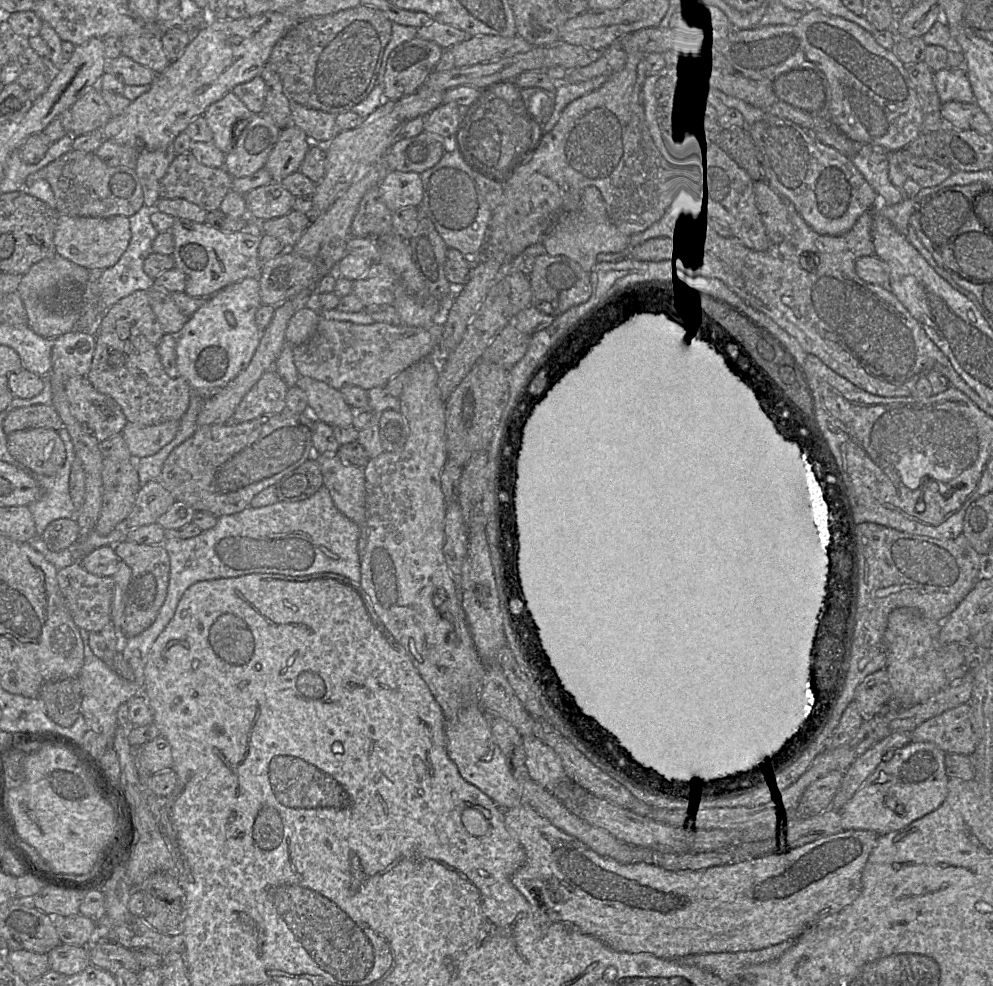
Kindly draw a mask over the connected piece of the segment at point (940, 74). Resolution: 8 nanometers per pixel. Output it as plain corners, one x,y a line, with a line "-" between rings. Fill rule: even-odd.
942,69
934,73
934,82
942,104
957,101
971,103
974,95
965,69

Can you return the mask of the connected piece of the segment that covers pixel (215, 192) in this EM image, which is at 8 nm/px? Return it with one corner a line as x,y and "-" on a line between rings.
186,152
175,156
159,184
160,198
184,199
207,212
218,210
232,190
233,177
224,167
209,167
200,163
195,156

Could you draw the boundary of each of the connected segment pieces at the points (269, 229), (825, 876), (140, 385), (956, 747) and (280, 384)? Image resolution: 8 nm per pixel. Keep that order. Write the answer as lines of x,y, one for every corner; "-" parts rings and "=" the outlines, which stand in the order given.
292,210
288,214
260,222
263,234
278,239
286,249
291,249
311,223
307,214
=
525,803
504,810
504,820
510,832
524,848
526,855
523,865
515,871
511,882
525,896
531,906
535,903
535,898
537,897
537,906
550,917
557,921
575,925
582,933
597,938
613,950
628,953
647,952
656,957
666,959
684,957
690,954
759,950
788,939
797,938
825,917
836,914
850,905
859,896
862,888
863,869
879,837
877,833
870,830
842,830
836,834
806,844
794,851
780,853
780,855
768,855
746,861
733,861
725,865
702,870
671,871
644,862
622,864
612,858
601,856
577,838
558,829
=
129,327
97,333
96,348
86,377
97,391
111,396
120,405
128,422
145,426
180,420
192,396
192,387
186,379
166,373
156,345
143,335
131,335
=
969,704
947,710
911,731
911,742
931,742
946,753
971,756
976,735
971,723
=
274,368
268,370
243,397
232,420
245,422
265,414
283,412
288,388

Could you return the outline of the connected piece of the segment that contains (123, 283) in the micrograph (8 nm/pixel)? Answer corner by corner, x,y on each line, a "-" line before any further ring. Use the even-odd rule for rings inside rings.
143,205
142,208
129,217
131,240
119,261
101,272
93,272
98,281
98,301
101,302
102,315
105,311
120,299
137,290
150,290
155,288
155,279
148,276
144,271
144,263
148,256
153,253
152,245
159,232
151,222
151,215
155,208

